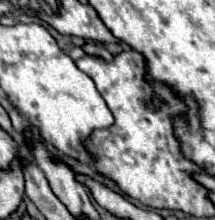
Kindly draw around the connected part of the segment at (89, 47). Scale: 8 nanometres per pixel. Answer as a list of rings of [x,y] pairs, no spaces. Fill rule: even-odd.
[[[87,42],[83,45],[82,49],[88,55],[101,56],[106,61],[112,60],[113,55],[109,53],[104,46],[98,45],[95,42]]]

